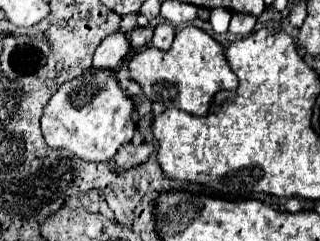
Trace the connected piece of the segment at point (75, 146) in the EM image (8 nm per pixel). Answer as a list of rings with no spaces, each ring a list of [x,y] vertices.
[[[85,71],[63,83],[49,99],[41,117],[41,131],[47,145],[53,149],[65,149],[91,163],[111,161],[117,149],[133,139],[133,101],[125,89],[119,87],[113,71]]]

